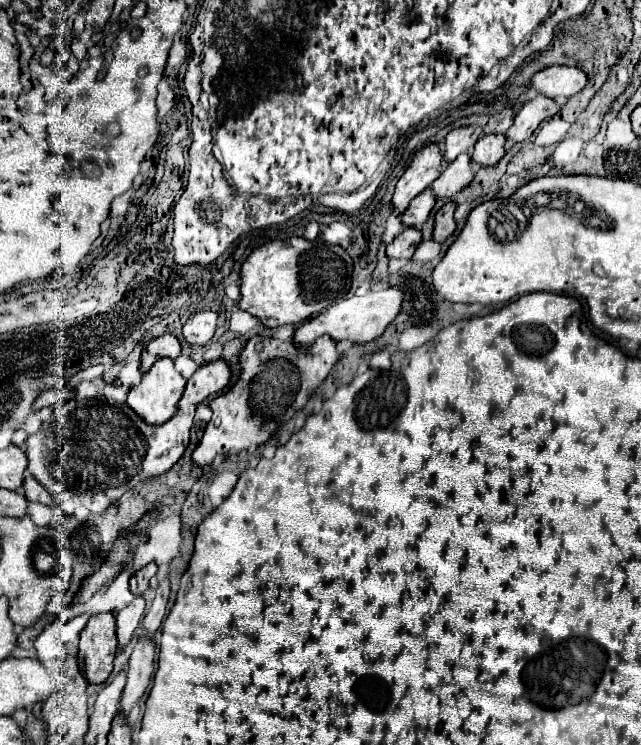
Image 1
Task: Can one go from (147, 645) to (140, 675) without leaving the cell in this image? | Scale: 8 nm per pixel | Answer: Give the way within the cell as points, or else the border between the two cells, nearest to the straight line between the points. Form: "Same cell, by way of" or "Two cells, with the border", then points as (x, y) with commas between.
Same cell, by way of (145, 661)

